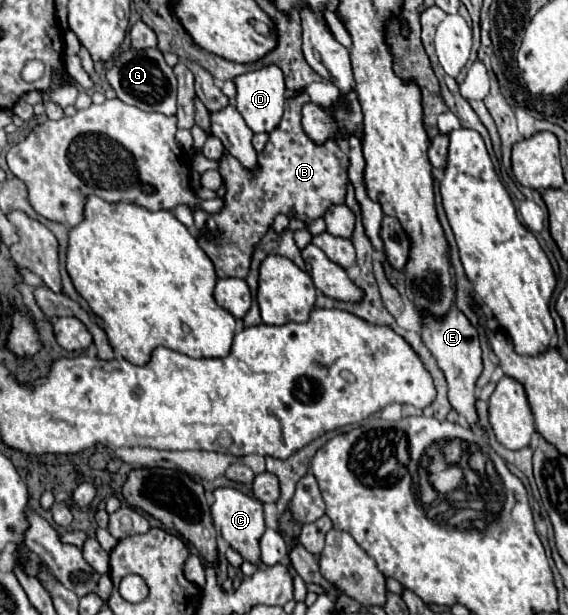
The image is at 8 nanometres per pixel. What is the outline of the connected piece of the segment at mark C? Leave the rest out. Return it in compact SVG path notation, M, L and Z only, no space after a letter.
M219 487L213 491L213 505L211 505L211 517L213 523L219 527L223 539L235 549L239 551L245 559L249 559L251 563L259 563L259 551L257 551L257 539L263 535L265 531L265 521L263 521L263 503L255 497L245 495L239 489L233 487Z

